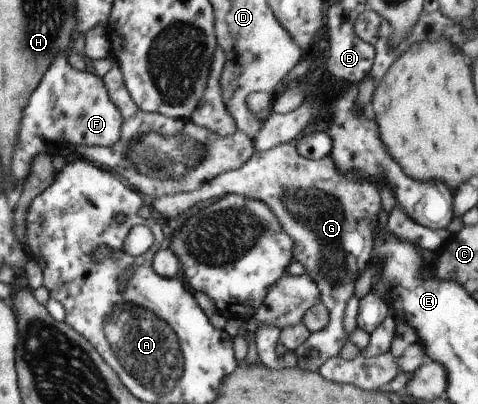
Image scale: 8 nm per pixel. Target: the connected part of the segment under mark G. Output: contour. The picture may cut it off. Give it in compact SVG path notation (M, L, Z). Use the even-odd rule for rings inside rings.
M289 141L279 144L275 148L270 148L267 152L254 152L245 165L220 174L213 181L207 182L206 185L202 185L201 188L193 192L155 197L151 200L150 205L154 209L155 216L161 222L165 222L174 217L178 219L183 212L197 202L225 197L226 194L243 194L245 198L257 198L261 202L265 202L278 216L282 230L294 239L294 260L301 262L305 268L305 274L316 280L321 294L320 300L327 308L329 322L323 330L310 334L307 340L293 352L299 368L317 370L325 360L339 354L339 349L347 339L344 327L346 302L353 296L355 280L365 269L371 252L374 250L374 241L378 234L376 216L382 208L382 200L377 187L371 186L371 183L368 183L367 179L361 178L361 176L339 174L334 159L329 158L329 156L325 156L321 160L303 158L297 149L297 143Z

